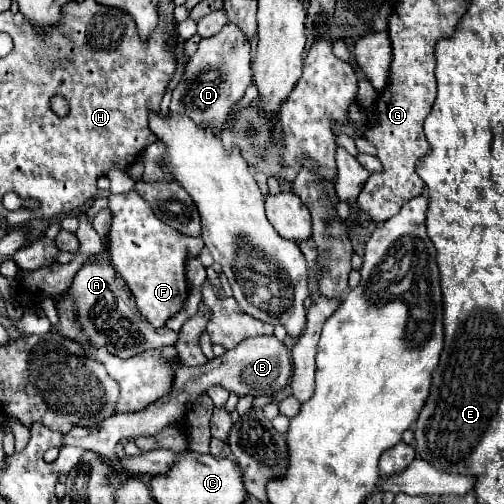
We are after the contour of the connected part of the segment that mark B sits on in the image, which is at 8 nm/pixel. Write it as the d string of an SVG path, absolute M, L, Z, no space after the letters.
M255 337L255 339L241 341L237 347L233 347L225 355L215 357L201 367L173 365L173 369L175 369L175 379L173 379L171 393L167 393L165 397L161 397L159 401L151 403L149 407L145 407L141 411L115 413L113 417L101 421L93 429L73 427L69 433L63 435L63 445L91 449L91 451L97 451L101 455L115 459L117 457L115 445L121 437L155 436L159 435L165 427L169 427L173 423L181 423L187 417L187 413L191 411L193 401L199 395L207 393L213 385L219 385L219 387L227 389L229 393L235 393L237 397L245 397L245 395L261 397L261 395L271 395L275 391L281 391L291 377L291 357L289 357L289 349L275 337Z

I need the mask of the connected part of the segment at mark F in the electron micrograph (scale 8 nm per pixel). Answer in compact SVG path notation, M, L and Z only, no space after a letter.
M135 191L109 195L109 209L113 225L109 231L109 255L119 277L127 281L135 303L147 321L163 327L169 317L183 309L189 287L185 281L185 261L189 255L199 255L203 249L201 237L185 237L173 227L165 225L151 209L151 205Z

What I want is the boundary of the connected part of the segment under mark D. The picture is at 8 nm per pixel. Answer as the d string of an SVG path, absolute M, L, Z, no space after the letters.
M227 23L221 33L205 37L199 43L197 53L189 59L183 79L173 89L171 115L187 115L201 127L211 127L215 133L223 127L233 105L245 95L245 89L251 85L251 55L247 37Z

